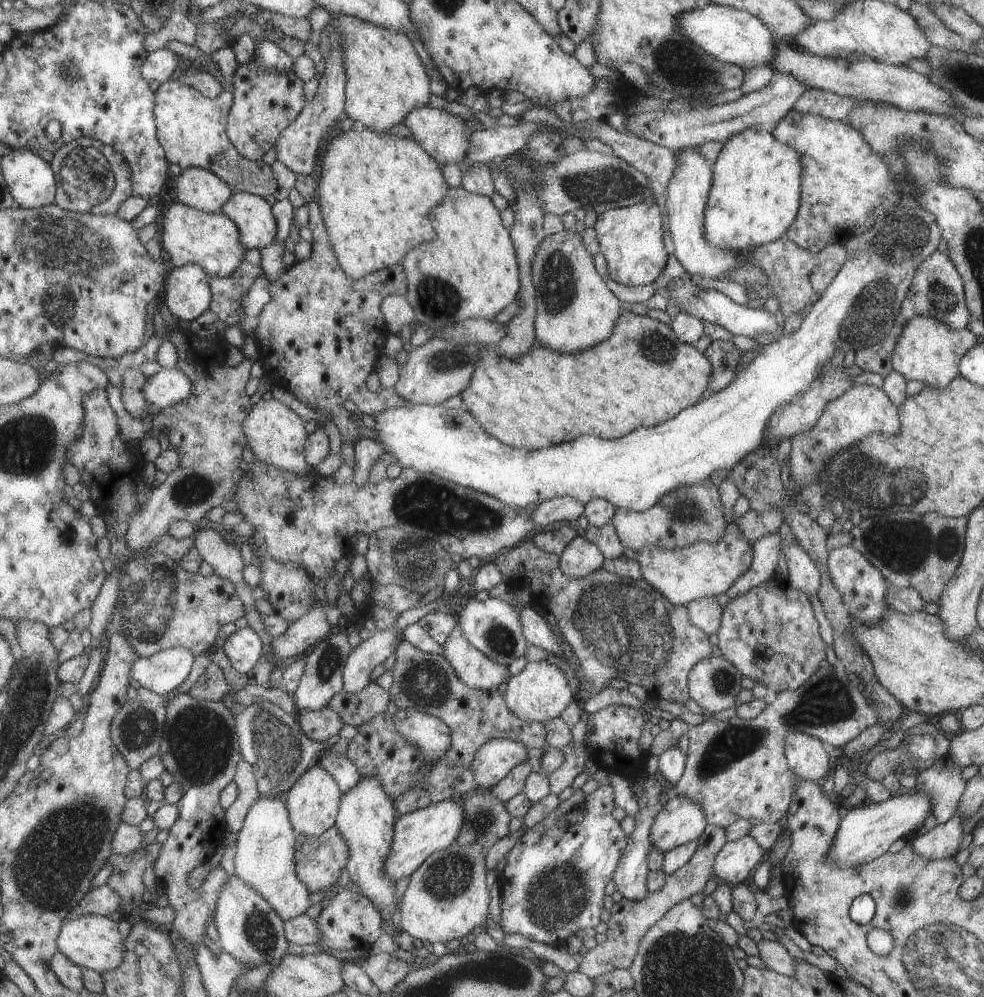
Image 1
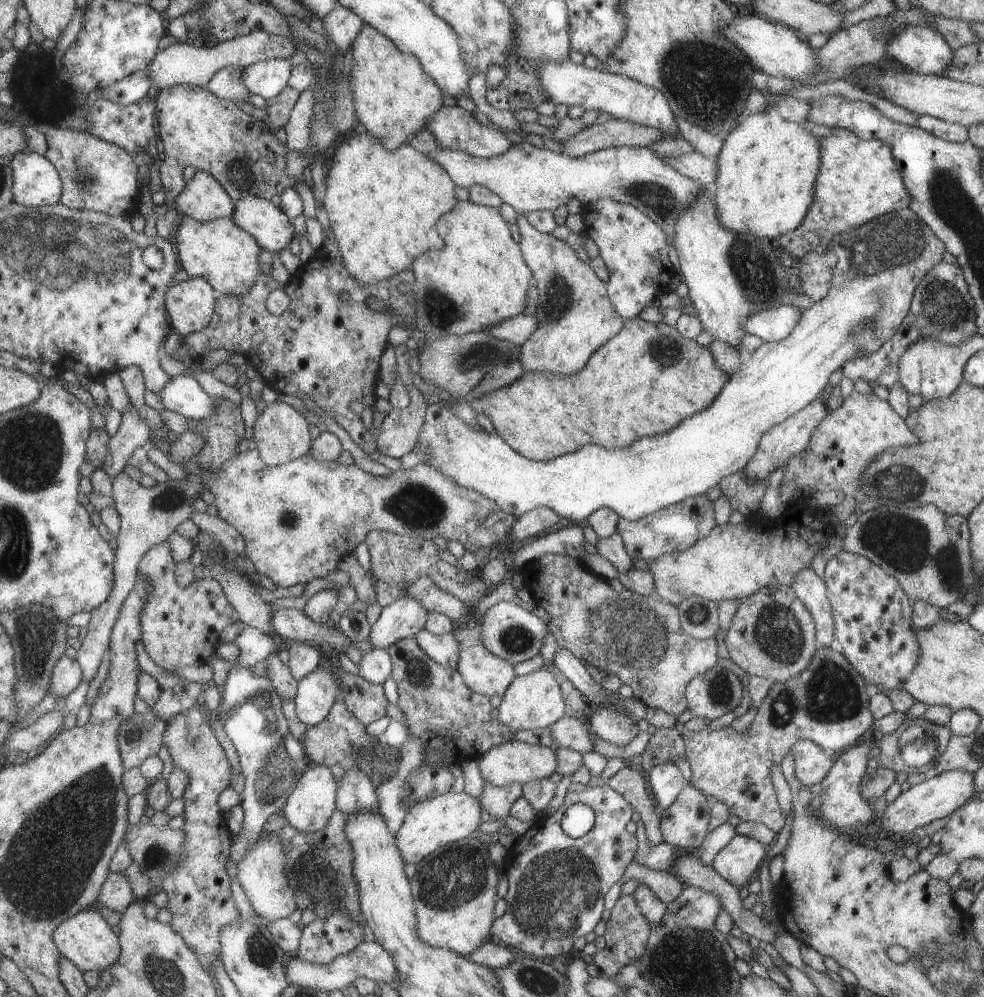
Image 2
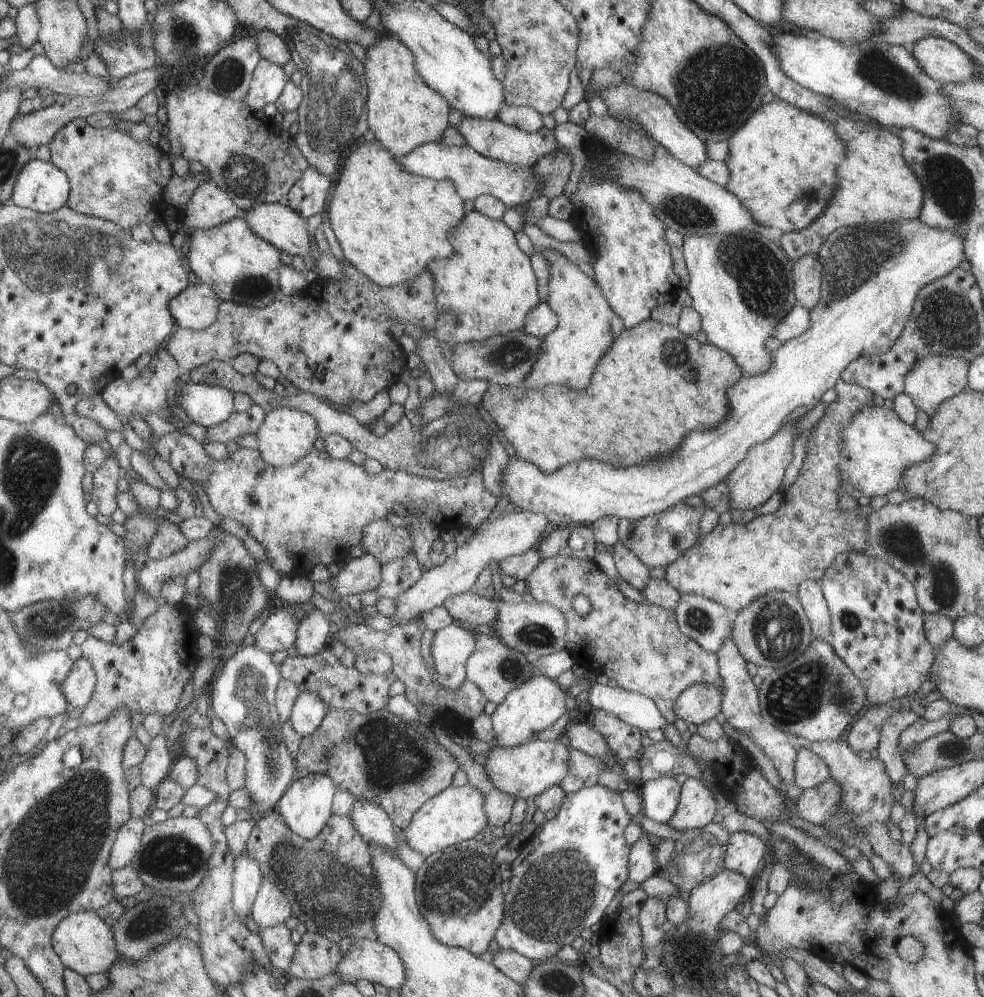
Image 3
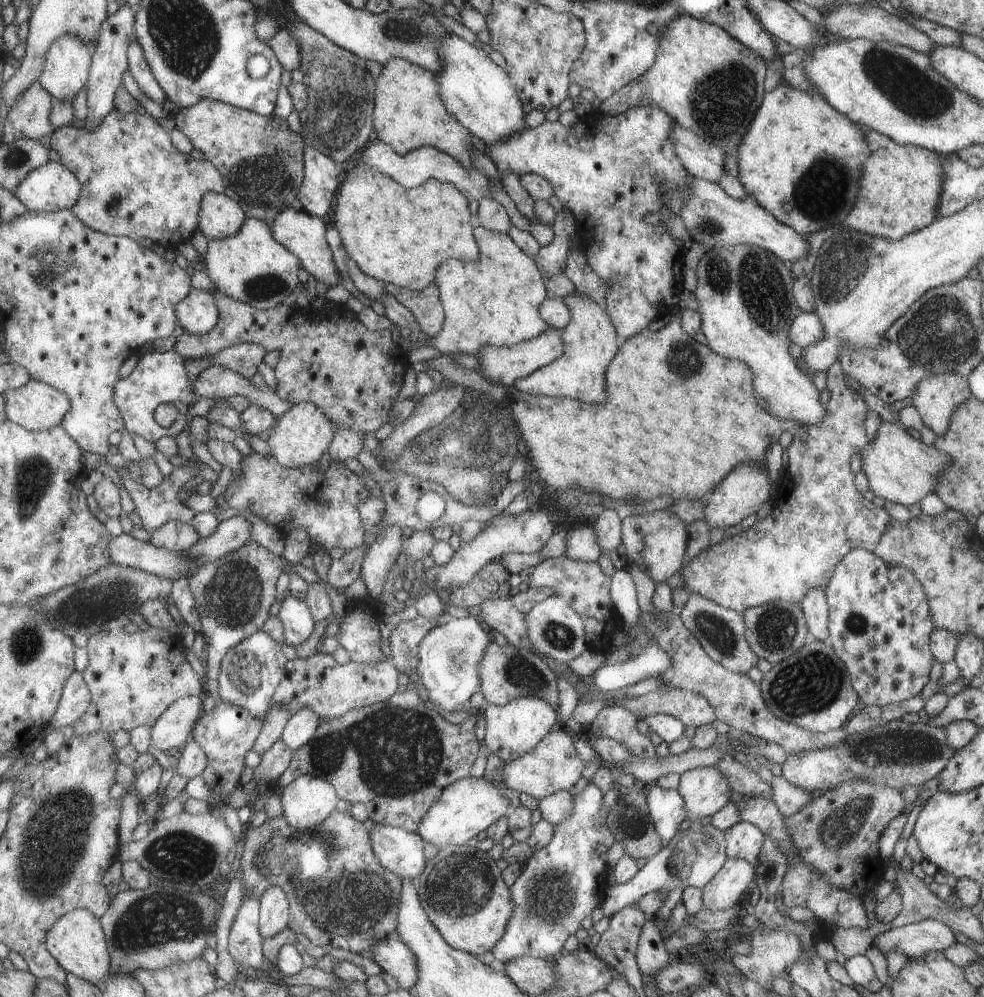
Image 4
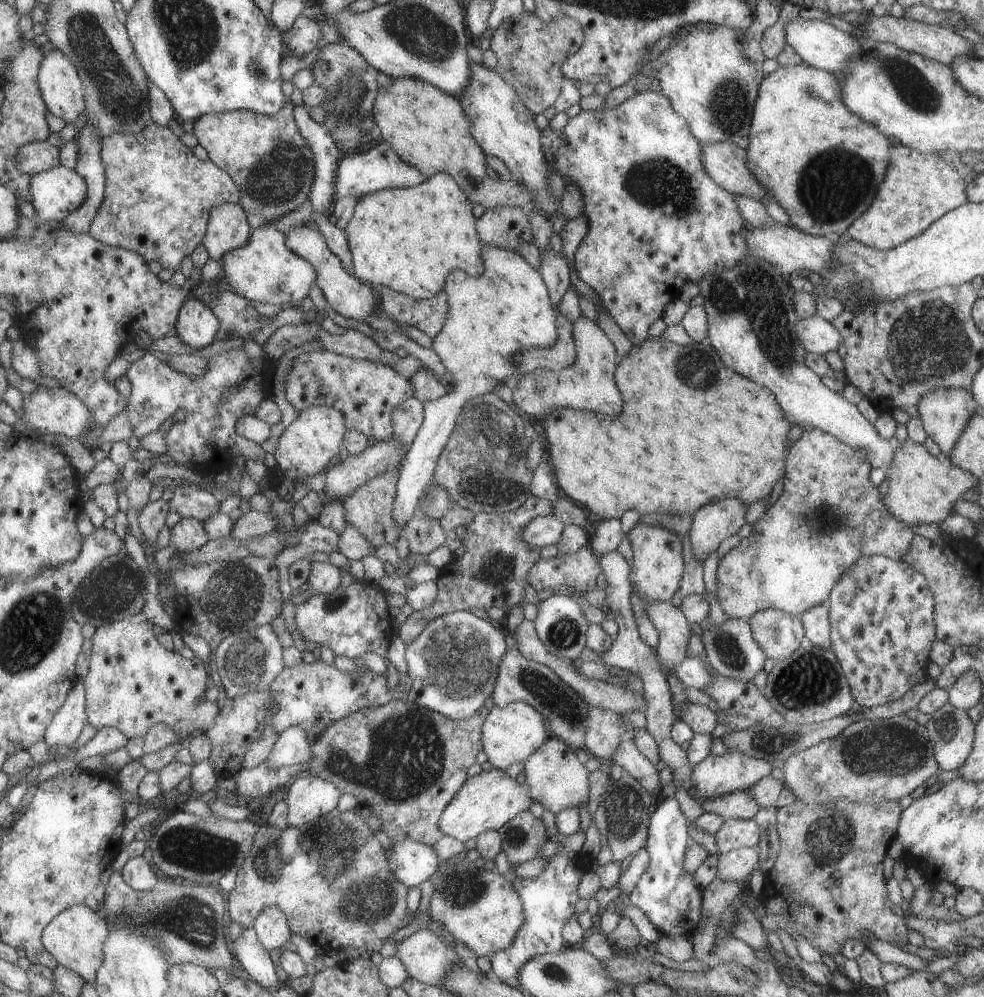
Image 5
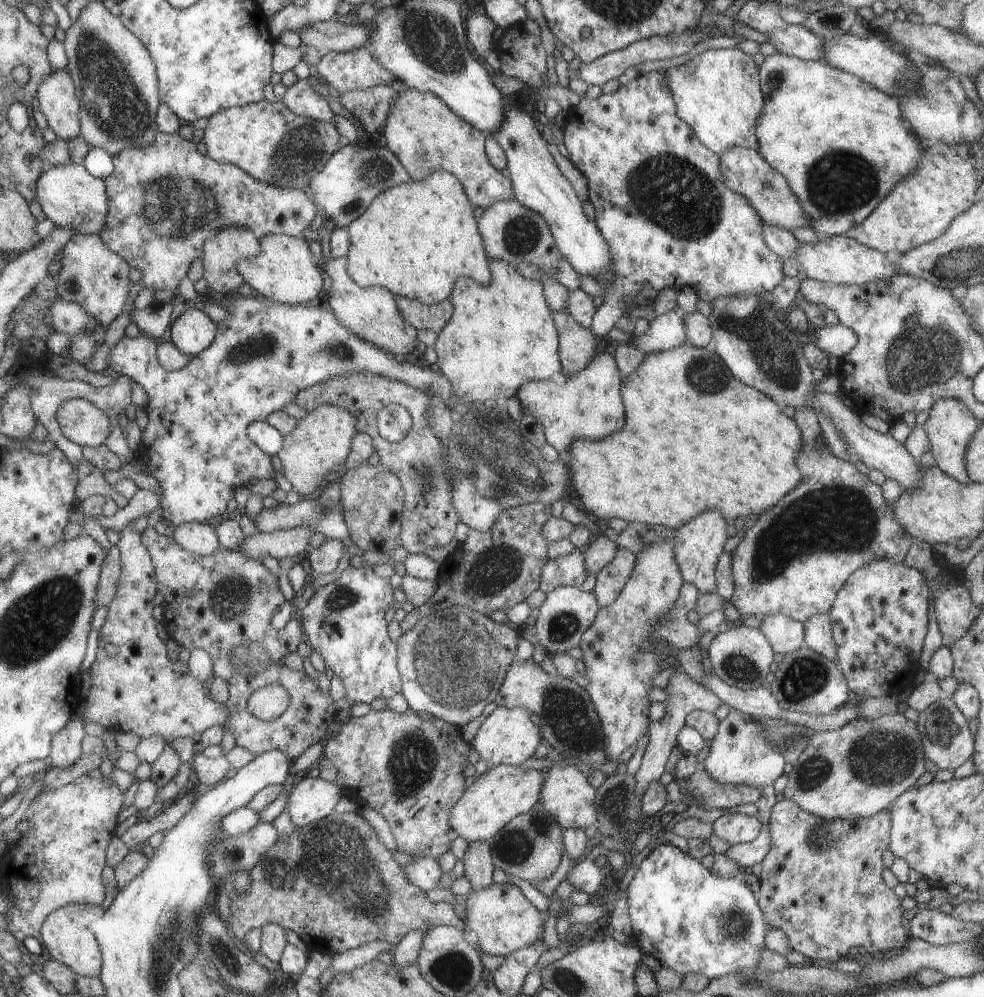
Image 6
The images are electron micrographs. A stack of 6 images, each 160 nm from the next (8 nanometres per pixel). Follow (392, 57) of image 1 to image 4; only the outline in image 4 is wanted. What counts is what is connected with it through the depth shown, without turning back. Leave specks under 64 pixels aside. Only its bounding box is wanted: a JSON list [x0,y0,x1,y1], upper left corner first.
[374,58,474,167]

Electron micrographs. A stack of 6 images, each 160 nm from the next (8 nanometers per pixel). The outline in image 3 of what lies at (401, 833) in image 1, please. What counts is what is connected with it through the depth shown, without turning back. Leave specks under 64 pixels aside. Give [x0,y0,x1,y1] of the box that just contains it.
[402,783,488,857]

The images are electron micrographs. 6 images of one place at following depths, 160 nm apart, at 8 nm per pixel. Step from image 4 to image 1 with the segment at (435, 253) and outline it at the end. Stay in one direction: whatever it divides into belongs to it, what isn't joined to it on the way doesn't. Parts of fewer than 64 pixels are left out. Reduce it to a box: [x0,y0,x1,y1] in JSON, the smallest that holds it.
[316,127,447,280]

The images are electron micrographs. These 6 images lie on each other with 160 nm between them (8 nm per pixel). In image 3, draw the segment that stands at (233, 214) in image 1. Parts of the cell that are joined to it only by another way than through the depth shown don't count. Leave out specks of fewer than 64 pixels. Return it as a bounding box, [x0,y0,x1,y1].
[239,203,309,256]

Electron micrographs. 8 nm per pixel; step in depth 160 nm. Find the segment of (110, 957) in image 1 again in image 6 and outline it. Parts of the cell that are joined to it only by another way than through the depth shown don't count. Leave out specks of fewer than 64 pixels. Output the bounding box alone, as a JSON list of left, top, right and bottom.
[42,903,105,977]

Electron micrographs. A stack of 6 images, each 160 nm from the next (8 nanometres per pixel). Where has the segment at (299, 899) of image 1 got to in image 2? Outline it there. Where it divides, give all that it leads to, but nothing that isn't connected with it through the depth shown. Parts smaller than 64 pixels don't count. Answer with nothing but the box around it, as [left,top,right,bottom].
[236,834,295,921]

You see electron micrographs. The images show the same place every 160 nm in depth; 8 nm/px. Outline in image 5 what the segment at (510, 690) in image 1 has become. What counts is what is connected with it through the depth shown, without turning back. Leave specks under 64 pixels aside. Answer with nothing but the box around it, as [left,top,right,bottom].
[482,701,545,771]

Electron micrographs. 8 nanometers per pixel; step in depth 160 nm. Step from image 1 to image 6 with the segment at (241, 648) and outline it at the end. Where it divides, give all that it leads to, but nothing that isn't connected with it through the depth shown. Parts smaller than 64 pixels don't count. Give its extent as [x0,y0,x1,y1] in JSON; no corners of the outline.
[295,565,402,706]

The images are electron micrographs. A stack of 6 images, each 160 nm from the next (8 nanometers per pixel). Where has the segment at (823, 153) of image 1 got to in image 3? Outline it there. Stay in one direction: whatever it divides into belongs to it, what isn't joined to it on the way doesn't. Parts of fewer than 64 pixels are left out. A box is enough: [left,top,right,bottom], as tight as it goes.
[778,118,922,259]

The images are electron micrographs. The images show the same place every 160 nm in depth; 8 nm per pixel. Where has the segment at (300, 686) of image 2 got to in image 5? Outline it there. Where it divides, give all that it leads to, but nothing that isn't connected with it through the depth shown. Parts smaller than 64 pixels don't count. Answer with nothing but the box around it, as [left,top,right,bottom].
[264,725,310,769]

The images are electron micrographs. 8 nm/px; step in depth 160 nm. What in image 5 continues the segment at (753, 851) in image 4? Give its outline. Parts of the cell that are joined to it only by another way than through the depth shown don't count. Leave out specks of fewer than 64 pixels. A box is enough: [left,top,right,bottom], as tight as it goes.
[714,819,760,854]

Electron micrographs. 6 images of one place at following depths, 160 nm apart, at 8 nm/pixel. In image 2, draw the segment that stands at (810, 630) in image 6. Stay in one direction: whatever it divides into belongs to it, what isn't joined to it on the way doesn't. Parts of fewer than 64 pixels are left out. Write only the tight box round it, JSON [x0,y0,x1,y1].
[790,567,833,647]

